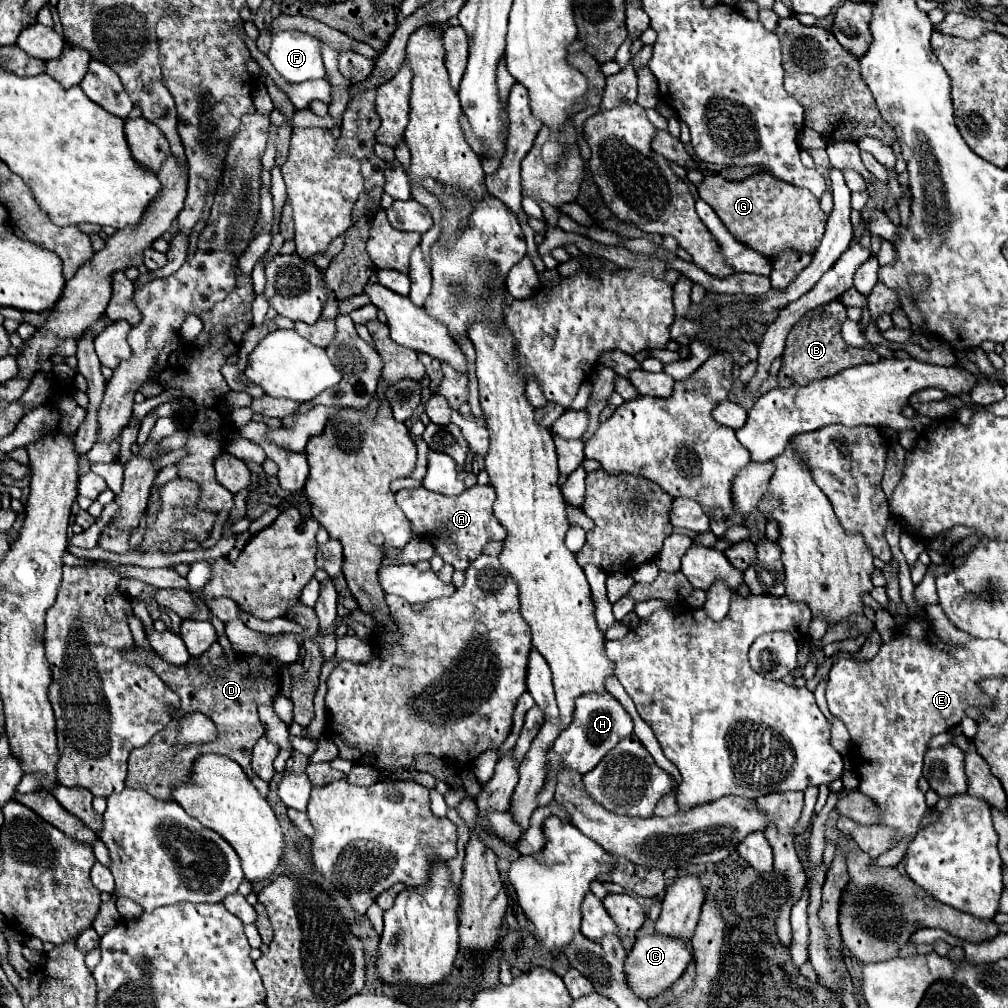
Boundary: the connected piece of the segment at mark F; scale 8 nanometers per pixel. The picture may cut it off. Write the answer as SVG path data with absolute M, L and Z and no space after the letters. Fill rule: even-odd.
M286 30L272 36L268 60L286 82L304 82L324 78L320 40L298 30Z

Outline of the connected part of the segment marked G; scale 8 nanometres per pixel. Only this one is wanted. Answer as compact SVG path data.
M760 172L754 174L746 180L726 180L722 176L706 176L704 182L698 186L700 198L704 202L708 202L714 212L718 214L718 218L722 220L722 224L728 228L728 232L742 244L750 246L752 250L760 252L766 258L778 258L780 252L784 250L796 250L796 252L806 252L812 254L816 250L816 244L820 244L822 234L824 234L824 222L826 222L826 214L820 208L820 200L816 196L812 196L812 192L808 192L806 188L796 188L784 180L778 180L776 176L770 176L768 172Z

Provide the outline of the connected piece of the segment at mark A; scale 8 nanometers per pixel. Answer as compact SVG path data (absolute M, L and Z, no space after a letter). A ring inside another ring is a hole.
M472 486L464 490L462 496L454 498L428 492L426 488L396 492L396 504L412 522L414 534L418 538L422 534L424 540L430 540L430 544L436 548L436 554L456 570L466 570L482 554L482 548L488 542L504 540L506 532L500 528L500 522L492 514L494 500L496 492L492 486Z

